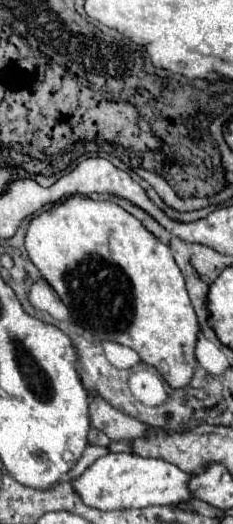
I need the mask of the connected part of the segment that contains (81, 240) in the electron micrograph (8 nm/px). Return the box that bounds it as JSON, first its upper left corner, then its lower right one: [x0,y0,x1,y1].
[24,196,200,388]

